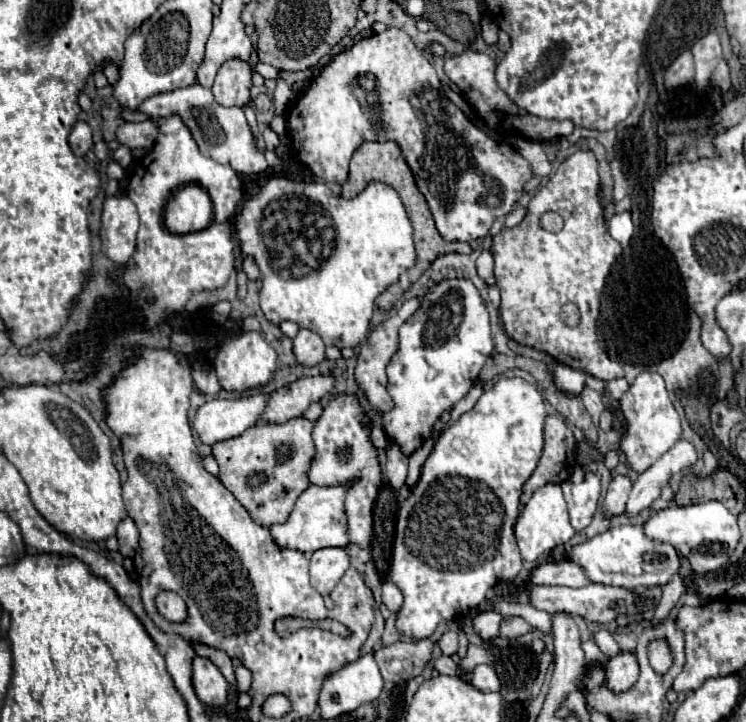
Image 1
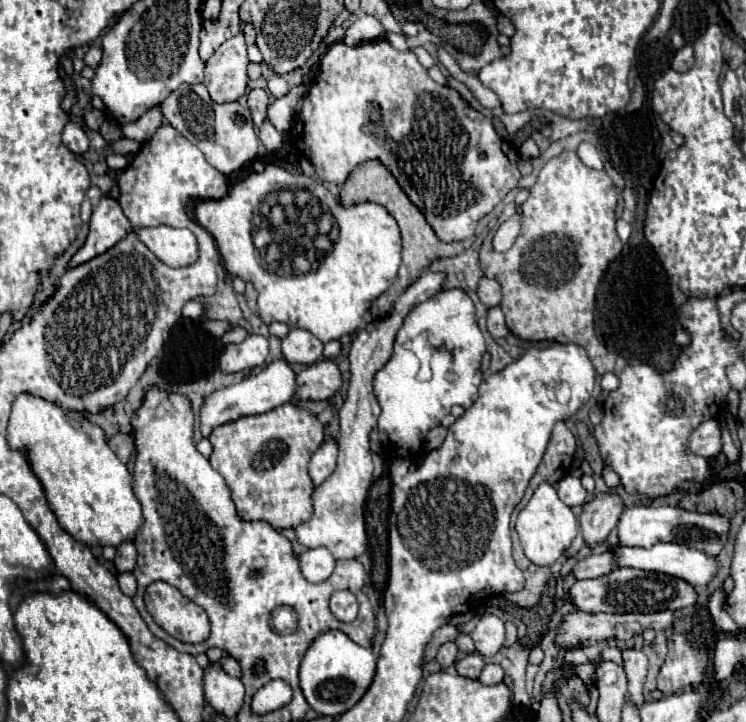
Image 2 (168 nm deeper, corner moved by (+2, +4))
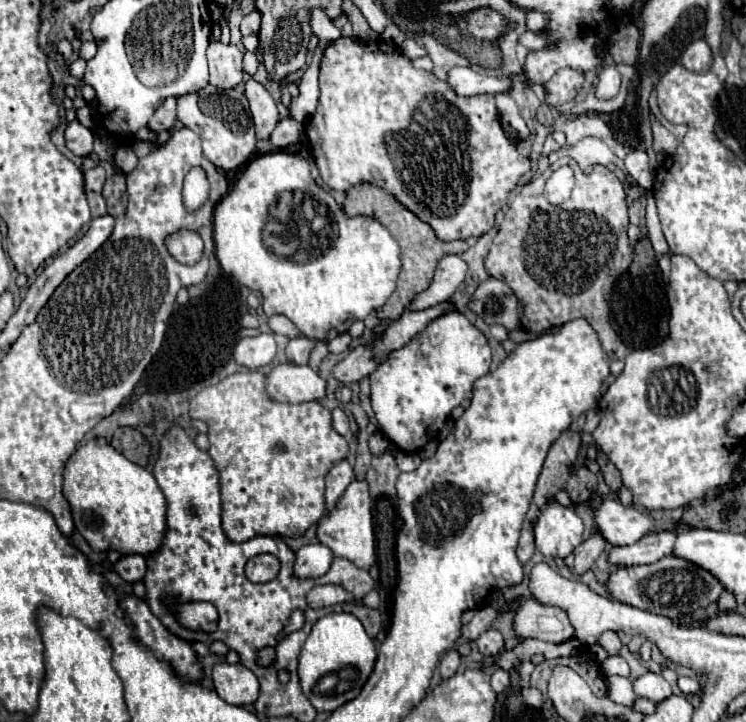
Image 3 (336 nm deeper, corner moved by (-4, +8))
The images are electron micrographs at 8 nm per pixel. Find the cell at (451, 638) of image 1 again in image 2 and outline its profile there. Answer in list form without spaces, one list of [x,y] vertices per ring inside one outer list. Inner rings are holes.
[[[445,643],[439,653],[437,653],[437,663],[441,665],[441,669],[447,669],[451,667],[455,661],[457,661],[457,645],[455,643]]]

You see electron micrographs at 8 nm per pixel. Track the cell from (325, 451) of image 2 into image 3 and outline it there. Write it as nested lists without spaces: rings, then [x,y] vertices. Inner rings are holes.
[[[347,459],[335,463],[327,471],[327,475],[325,475],[325,501],[327,501],[327,509],[333,509],[333,505],[337,503],[337,497],[341,497],[341,493],[347,489],[351,479],[353,479],[353,467],[349,465]]]

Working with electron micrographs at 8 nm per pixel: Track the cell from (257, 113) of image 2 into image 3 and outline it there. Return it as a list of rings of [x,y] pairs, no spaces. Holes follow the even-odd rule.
[[[249,79],[245,83],[245,97],[249,99],[249,105],[251,105],[257,137],[269,139],[271,131],[275,129],[275,125],[279,121],[279,111],[277,111],[277,105],[275,105],[271,93],[261,83]]]

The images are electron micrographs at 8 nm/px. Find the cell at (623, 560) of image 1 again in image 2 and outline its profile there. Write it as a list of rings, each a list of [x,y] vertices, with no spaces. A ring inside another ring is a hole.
[[[657,543],[651,549],[637,549],[637,547],[617,547],[613,549],[617,555],[619,567],[633,567],[633,569],[643,569],[643,571],[655,571],[655,573],[667,573],[679,579],[689,581],[693,587],[705,587],[719,571],[717,557],[711,557],[699,549],[691,549],[687,545],[679,543]]]

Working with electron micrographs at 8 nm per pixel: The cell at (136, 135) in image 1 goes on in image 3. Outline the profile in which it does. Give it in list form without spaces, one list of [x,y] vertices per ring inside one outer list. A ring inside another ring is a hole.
[[[169,97],[165,99],[165,103],[155,111],[155,115],[149,119],[149,129],[151,131],[171,131],[175,121],[177,121],[177,115],[175,115],[175,103],[177,99],[175,97]]]

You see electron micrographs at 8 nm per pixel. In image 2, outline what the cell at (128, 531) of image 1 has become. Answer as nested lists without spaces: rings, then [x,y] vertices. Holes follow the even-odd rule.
[[[125,541],[117,547],[117,557],[115,557],[115,567],[119,573],[127,573],[127,571],[133,571],[135,567],[135,559],[137,559],[137,551],[135,551],[135,545],[131,541]]]

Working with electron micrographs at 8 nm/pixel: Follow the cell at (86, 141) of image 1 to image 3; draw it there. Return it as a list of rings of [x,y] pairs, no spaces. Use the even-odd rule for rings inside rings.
[[[77,119],[69,121],[65,129],[65,141],[69,151],[73,151],[79,157],[87,157],[93,151],[93,133],[85,125],[81,125]]]

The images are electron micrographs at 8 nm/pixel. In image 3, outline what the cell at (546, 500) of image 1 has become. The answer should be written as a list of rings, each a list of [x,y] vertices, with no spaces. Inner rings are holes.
[[[547,499],[543,507],[539,507],[537,519],[533,523],[533,533],[535,533],[535,547],[545,555],[545,557],[569,557],[569,553],[583,541],[583,521],[575,513],[573,507],[563,507],[555,499]]]

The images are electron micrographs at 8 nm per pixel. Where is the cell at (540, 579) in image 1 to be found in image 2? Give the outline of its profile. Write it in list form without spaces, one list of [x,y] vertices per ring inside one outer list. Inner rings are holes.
[[[599,553],[599,555],[589,555],[581,559],[575,567],[573,573],[577,579],[591,579],[591,577],[601,577],[617,569],[615,565],[615,555],[613,553]]]

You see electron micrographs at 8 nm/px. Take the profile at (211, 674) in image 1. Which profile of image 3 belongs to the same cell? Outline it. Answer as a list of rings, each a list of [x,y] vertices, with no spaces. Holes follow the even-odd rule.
[[[217,663],[213,667],[215,693],[229,705],[251,705],[259,695],[257,677],[241,663]]]

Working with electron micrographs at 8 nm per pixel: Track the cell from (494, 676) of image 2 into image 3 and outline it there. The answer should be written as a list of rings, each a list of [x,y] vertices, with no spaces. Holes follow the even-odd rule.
[[[497,669],[491,675],[491,687],[495,689],[495,693],[503,693],[509,687],[509,673],[503,669]]]

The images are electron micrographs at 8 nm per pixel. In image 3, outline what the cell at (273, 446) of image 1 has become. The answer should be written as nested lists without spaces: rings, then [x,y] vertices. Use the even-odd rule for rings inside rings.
[[[235,373],[235,375],[229,375],[225,377],[225,381],[219,381],[217,385],[209,387],[209,389],[203,389],[199,395],[195,395],[191,399],[191,405],[189,405],[189,415],[195,417],[195,419],[201,419],[209,425],[209,441],[211,441],[211,447],[209,447],[209,455],[213,457],[217,469],[219,469],[219,475],[221,475],[221,503],[223,503],[223,529],[227,533],[227,537],[231,541],[247,541],[255,535],[281,535],[281,537],[299,537],[303,535],[311,525],[315,525],[323,515],[325,515],[325,473],[331,469],[331,465],[335,465],[337,461],[345,459],[347,457],[347,443],[341,435],[337,435],[331,427],[331,411],[325,409],[319,401],[307,401],[307,403],[273,403],[265,397],[265,375],[263,373]]]

